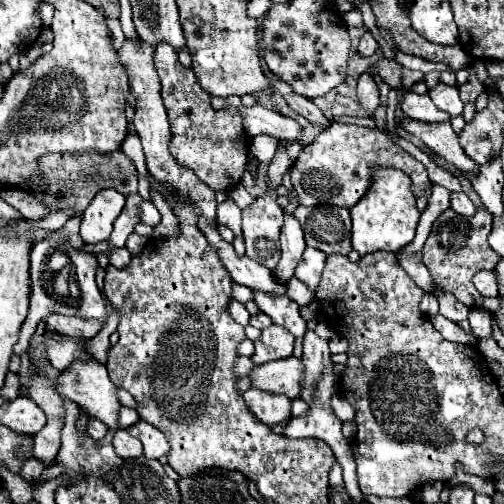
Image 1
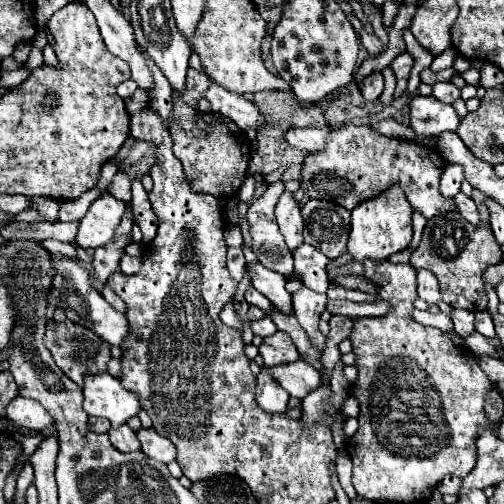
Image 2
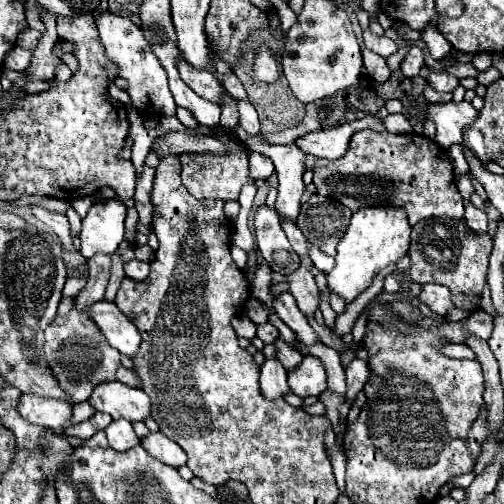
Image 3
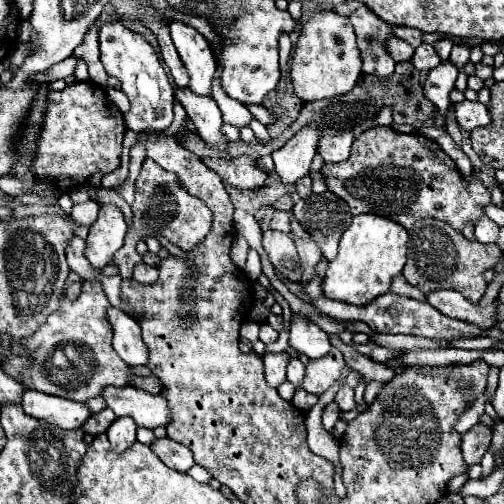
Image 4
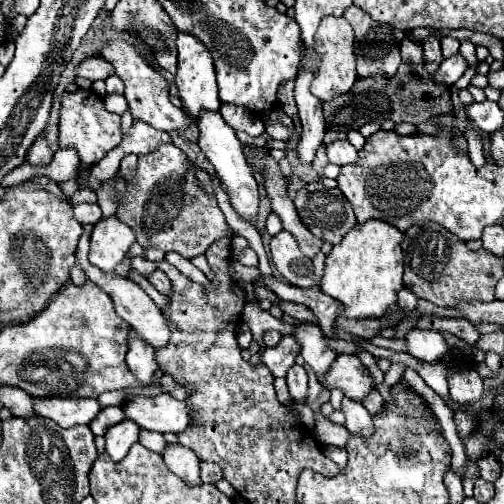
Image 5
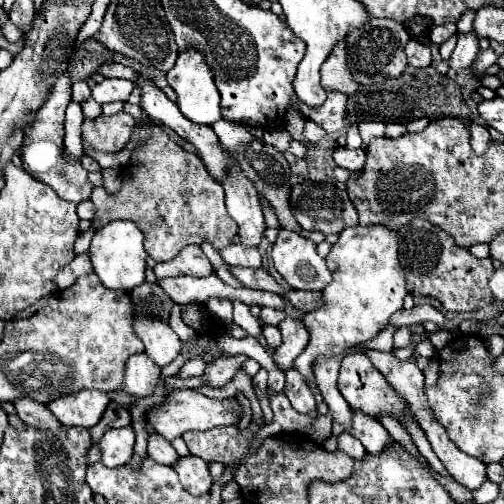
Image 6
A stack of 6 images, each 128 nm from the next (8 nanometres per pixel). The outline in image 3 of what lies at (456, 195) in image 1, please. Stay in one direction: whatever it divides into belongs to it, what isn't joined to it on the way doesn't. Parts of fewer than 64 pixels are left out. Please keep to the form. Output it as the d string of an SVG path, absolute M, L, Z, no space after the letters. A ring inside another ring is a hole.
M464 200L464 210L466 210L464 218L466 218L468 228L470 228L472 232L476 232L476 234L484 234L484 232L486 232L486 224L488 224L484 210L476 208L476 206L474 206L472 202L468 202L468 200Z

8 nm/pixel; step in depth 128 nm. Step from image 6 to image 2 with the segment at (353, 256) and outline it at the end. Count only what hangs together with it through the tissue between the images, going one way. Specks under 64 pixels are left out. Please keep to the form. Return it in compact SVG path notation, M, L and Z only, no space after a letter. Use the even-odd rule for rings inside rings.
M390 186L372 200L358 204L352 210L352 230L348 238L348 252L354 254L354 260L362 262L366 256L372 260L386 260L394 252L400 252L410 246L412 240L412 206L406 200L400 186Z

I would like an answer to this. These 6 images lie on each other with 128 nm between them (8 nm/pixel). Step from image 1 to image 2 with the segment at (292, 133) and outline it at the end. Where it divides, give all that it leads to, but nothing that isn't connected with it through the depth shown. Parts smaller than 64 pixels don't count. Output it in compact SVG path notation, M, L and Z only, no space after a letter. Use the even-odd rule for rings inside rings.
M212 82L206 92L206 100L212 104L212 112L232 118L242 130L254 128L258 132L264 128L264 118L260 110L256 110L256 104L248 102L240 94L232 94ZM290 128L284 132L284 138L290 142L290 146L302 150L302 152L318 152L324 148L324 140L332 128Z

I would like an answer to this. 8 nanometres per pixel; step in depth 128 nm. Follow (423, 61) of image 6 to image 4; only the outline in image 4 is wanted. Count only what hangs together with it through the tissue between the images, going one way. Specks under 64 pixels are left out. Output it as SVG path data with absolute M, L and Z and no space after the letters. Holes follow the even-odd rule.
M390 36L388 38L388 54L396 60L396 62L406 62L412 58L414 54L414 48L410 44L406 44L404 40L396 38L396 36Z

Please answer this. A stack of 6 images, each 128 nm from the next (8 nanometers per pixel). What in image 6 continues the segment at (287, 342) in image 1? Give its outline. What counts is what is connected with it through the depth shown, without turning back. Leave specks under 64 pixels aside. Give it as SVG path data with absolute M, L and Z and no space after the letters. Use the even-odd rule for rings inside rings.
M294 368L286 372L284 394L288 396L288 400L292 402L292 406L298 412L304 412L304 414L314 414L316 412L316 402L314 402L312 390L304 382L304 376L300 376L300 372L296 372Z

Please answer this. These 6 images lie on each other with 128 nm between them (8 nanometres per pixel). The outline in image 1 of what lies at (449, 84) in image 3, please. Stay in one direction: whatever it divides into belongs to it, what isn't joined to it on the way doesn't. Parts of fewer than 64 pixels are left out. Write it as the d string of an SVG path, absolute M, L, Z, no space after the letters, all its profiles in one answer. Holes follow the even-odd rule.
M440 82L434 90L430 90L430 98L434 100L434 104L436 104L440 110L448 112L450 118L462 114L464 102L460 100L456 86L446 86L446 84Z

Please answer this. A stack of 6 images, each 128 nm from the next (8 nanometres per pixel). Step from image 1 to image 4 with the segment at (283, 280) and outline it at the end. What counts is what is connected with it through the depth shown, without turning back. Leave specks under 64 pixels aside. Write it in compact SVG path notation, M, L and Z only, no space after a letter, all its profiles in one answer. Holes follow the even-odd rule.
M304 126L282 148L272 152L276 174L284 184L296 184L300 178L310 174L310 162L316 154L318 138L320 132L316 126Z

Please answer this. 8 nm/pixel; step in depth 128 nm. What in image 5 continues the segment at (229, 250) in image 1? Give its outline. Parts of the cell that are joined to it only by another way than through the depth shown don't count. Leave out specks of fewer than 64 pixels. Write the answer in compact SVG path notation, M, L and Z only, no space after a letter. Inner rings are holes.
M300 324L294 332L296 342L300 344L300 354L306 364L316 370L316 376L322 378L330 364L336 360L336 352L326 344L322 330L316 324Z

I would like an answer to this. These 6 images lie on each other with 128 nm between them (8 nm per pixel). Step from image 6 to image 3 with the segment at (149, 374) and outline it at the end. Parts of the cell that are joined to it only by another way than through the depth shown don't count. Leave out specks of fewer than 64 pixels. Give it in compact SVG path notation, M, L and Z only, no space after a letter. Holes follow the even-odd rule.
M100 300L92 304L92 308L84 308L84 314L92 318L92 322L98 324L104 338L110 342L112 348L116 348L120 354L126 354L130 358L136 356L140 346L140 332L136 326L118 310L114 302Z

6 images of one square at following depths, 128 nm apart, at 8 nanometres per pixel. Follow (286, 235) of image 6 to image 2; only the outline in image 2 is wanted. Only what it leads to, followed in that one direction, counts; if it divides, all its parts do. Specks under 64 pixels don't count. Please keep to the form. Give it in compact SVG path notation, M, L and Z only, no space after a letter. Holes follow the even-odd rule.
M280 180L268 184L266 192L250 204L246 218L250 224L252 252L256 254L258 262L268 270L280 272L286 278L290 278L294 260L278 230L276 216L274 216L274 208L282 192L284 192L284 184Z

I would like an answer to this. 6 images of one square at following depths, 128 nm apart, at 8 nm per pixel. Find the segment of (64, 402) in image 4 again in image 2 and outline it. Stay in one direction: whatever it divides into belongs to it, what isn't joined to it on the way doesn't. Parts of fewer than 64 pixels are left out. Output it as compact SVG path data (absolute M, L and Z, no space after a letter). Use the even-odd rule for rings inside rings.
M16 396L6 406L6 418L16 426L28 428L34 432L42 432L54 422L54 418L44 410L44 406L40 406L40 402L32 398L22 398L22 396Z

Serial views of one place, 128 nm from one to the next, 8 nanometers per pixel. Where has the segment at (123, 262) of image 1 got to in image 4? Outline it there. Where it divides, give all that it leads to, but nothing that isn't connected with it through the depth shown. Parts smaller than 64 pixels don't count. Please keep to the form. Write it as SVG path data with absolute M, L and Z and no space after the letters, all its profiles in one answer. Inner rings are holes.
M138 264L134 266L134 274L132 278L140 284L154 284L158 280L158 270L154 266L146 266L146 264Z

